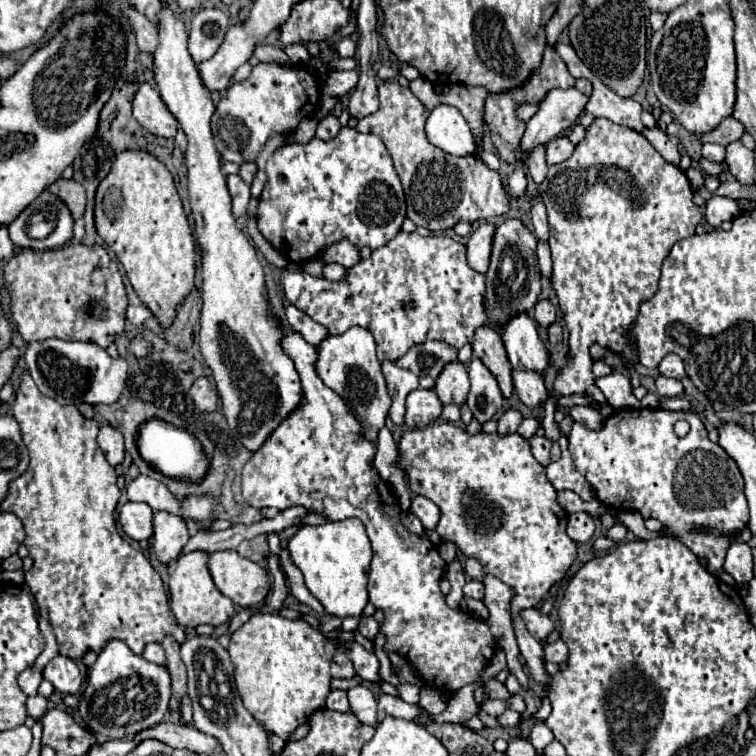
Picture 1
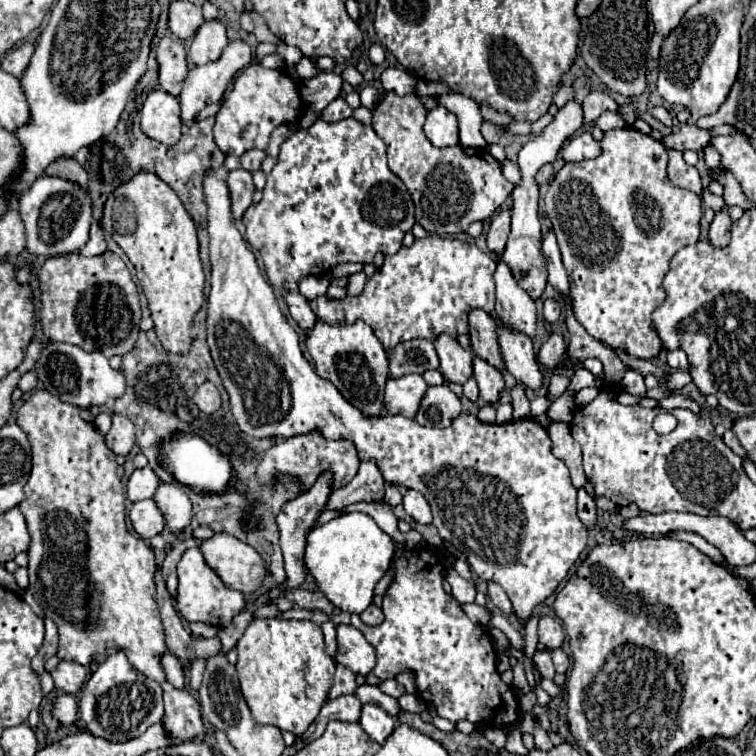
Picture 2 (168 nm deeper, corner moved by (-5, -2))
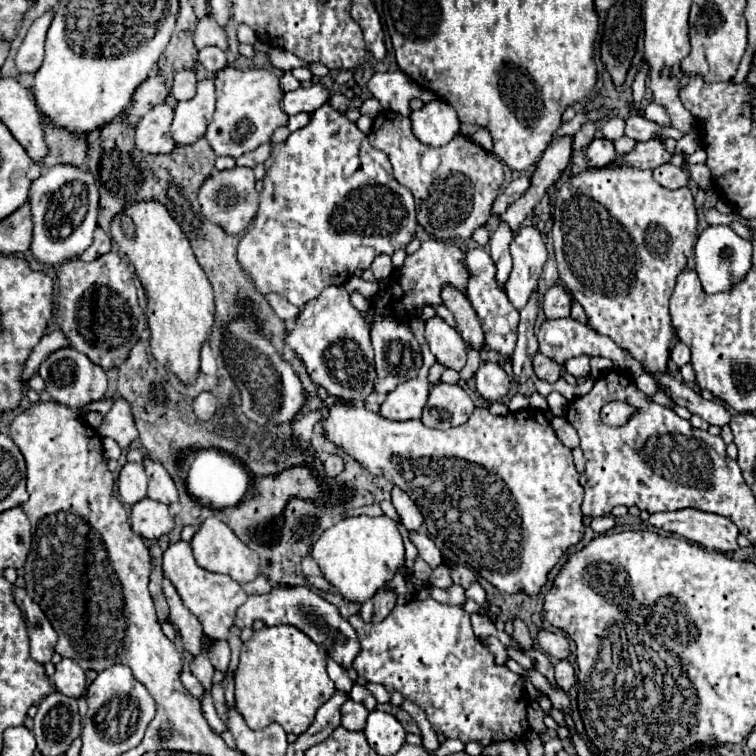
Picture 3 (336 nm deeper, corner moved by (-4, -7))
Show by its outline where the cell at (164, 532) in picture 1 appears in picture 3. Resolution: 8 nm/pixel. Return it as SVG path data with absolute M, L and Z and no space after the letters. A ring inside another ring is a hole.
M144 456L144 468L146 468L146 474L150 476L148 478L148 498L158 500L168 506L178 502L178 490L174 486L174 480L166 472L166 468L160 462L150 460L148 456Z

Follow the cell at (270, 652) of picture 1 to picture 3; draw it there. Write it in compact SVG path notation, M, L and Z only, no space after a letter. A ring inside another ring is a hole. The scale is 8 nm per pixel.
M272 626L272 628L262 628L254 632L252 638L242 644L240 664L234 674L236 710L242 714L242 718L252 730L262 730L268 724L278 722L286 732L300 736L314 722L316 710L324 702L328 702L332 694L336 692L334 682L326 674L326 658L328 658L326 650L314 644L306 634L302 634L294 626Z

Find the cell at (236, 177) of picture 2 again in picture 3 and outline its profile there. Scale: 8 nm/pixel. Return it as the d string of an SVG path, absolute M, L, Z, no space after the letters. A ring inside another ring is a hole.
M230 168L230 170L220 170L218 174L214 172L212 176L208 176L208 180L204 180L204 184L200 186L200 192L198 192L198 200L200 200L200 206L202 206L202 212L208 220L212 220L214 224L218 224L220 228L224 228L224 232L228 232L230 236L236 236L240 234L242 230L246 230L246 226L250 224L250 220L254 218L256 214L256 208L258 208L258 192L254 188L254 174L252 174L252 168ZM228 190L232 194L232 200L230 202L218 202L220 194Z

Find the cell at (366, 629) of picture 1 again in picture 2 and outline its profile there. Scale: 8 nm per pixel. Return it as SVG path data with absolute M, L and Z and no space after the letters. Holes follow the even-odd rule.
M369 605L369 607L361 613L361 621L363 621L365 625L375 627L375 625L383 623L383 611L381 611L379 607L375 607L375 605Z

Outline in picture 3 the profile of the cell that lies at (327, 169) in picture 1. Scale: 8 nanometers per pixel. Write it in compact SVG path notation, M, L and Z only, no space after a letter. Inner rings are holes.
M324 104L320 106L316 112L310 114L310 122L292 132L284 142L280 144L274 144L272 148L272 158L274 158L274 166L266 172L264 176L264 190L260 192L260 208L258 208L258 214L256 214L256 220L254 220L254 226L244 234L244 238L240 240L240 246L238 246L238 262L240 266L244 268L244 272L252 278L254 282L254 288L260 292L260 294L268 294L268 292L276 292L280 296L284 296L290 304L302 308L308 300L316 298L324 288L328 286L340 286L344 284L356 270L366 270L370 268L372 260L378 256L378 254L394 254L396 250L404 250L406 244L414 238L414 232L416 232L416 204L414 204L414 198L412 198L412 192L402 186L400 182L396 182L394 174L392 174L392 164L388 160L388 156L376 148L370 146L368 142L368 136L364 132L358 130L358 126L354 122L350 122L346 118L344 112L336 112L330 104Z

